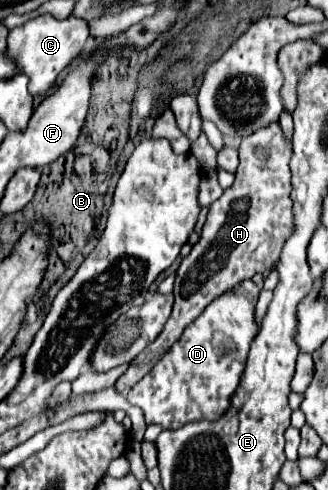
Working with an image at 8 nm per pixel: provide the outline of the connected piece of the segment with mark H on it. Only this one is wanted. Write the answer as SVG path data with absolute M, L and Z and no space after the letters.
M271 123L241 141L239 159L241 163L235 173L235 183L211 205L199 243L193 245L191 253L181 259L175 277L175 305L171 317L159 337L149 343L147 349L141 351L135 361L129 363L129 369L117 379L115 389L119 393L129 391L141 377L145 377L163 353L179 341L183 329L197 319L213 299L231 291L241 281L251 279L255 273L275 267L281 245L293 231L293 211L289 199L291 145L283 139L279 125Z

